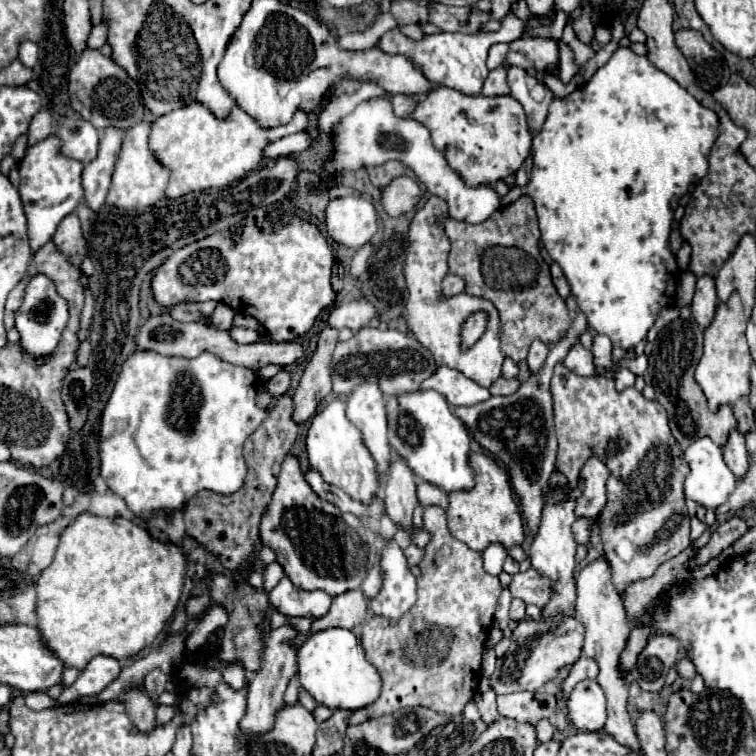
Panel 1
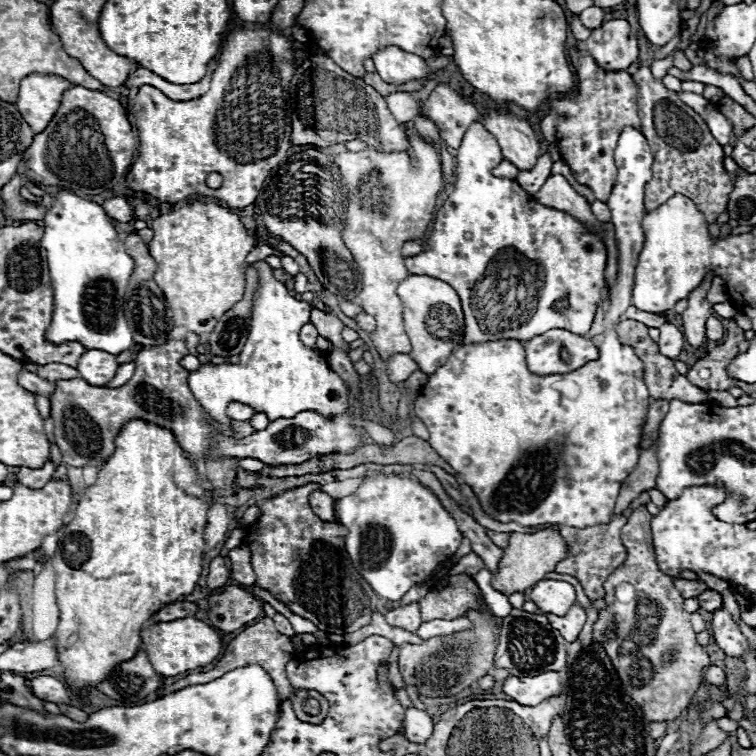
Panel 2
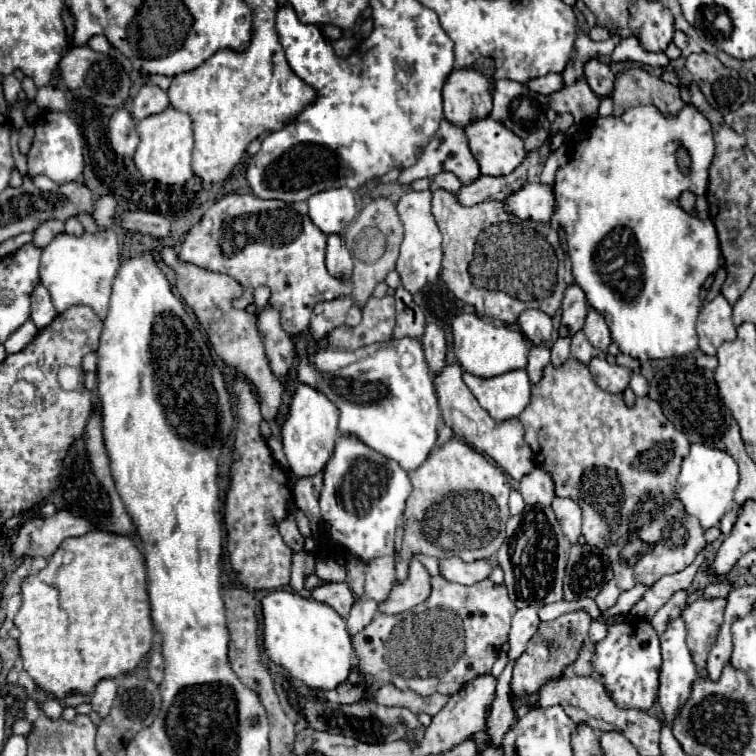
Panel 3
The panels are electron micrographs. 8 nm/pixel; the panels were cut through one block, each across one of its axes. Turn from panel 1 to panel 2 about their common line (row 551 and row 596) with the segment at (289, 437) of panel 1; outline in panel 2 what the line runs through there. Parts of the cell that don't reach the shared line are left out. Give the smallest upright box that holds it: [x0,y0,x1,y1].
[206,586,262,632]

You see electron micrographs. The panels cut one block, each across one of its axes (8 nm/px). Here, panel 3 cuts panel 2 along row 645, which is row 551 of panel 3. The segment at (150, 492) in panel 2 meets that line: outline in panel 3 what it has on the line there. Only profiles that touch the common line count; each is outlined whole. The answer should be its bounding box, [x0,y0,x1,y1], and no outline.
[14,532,154,700]

